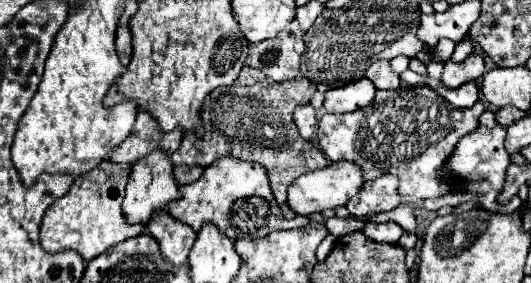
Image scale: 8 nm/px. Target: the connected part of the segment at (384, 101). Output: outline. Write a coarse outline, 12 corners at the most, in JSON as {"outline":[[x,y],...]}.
{"outline":[[429,86],[377,90],[323,114],[317,142],[365,180],[399,176],[417,202],[451,192],[437,170],[479,126]]}

